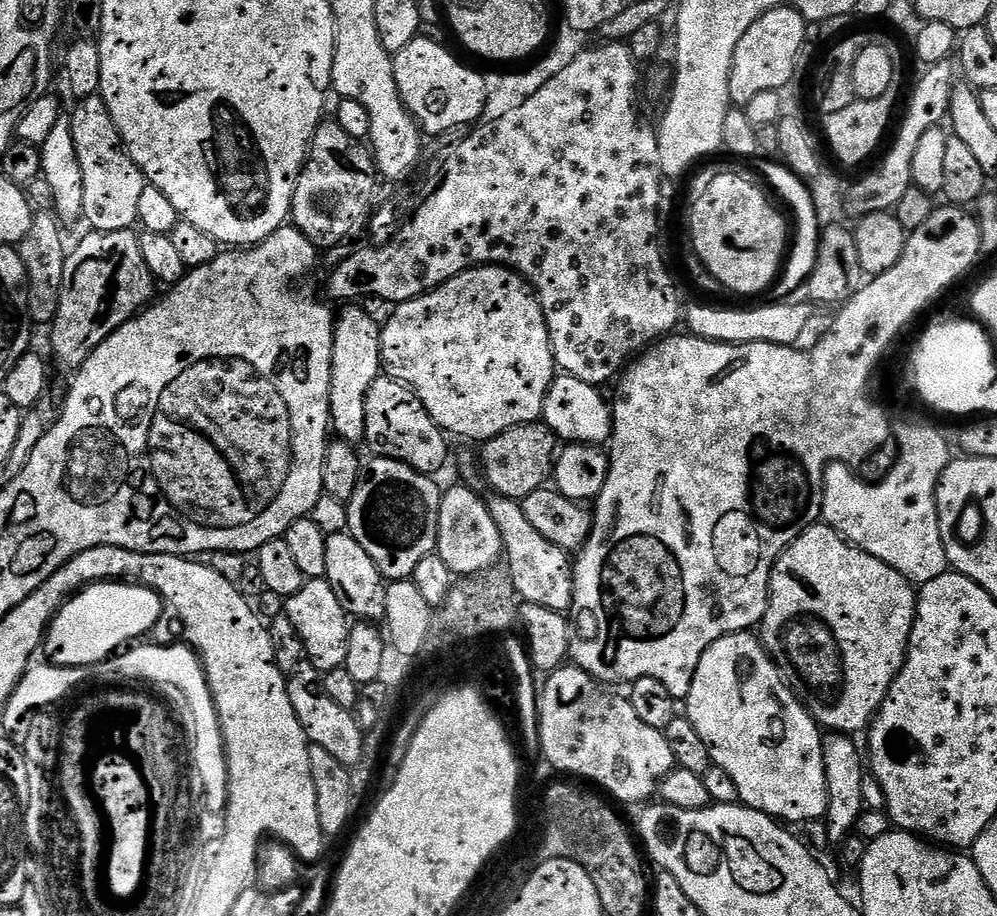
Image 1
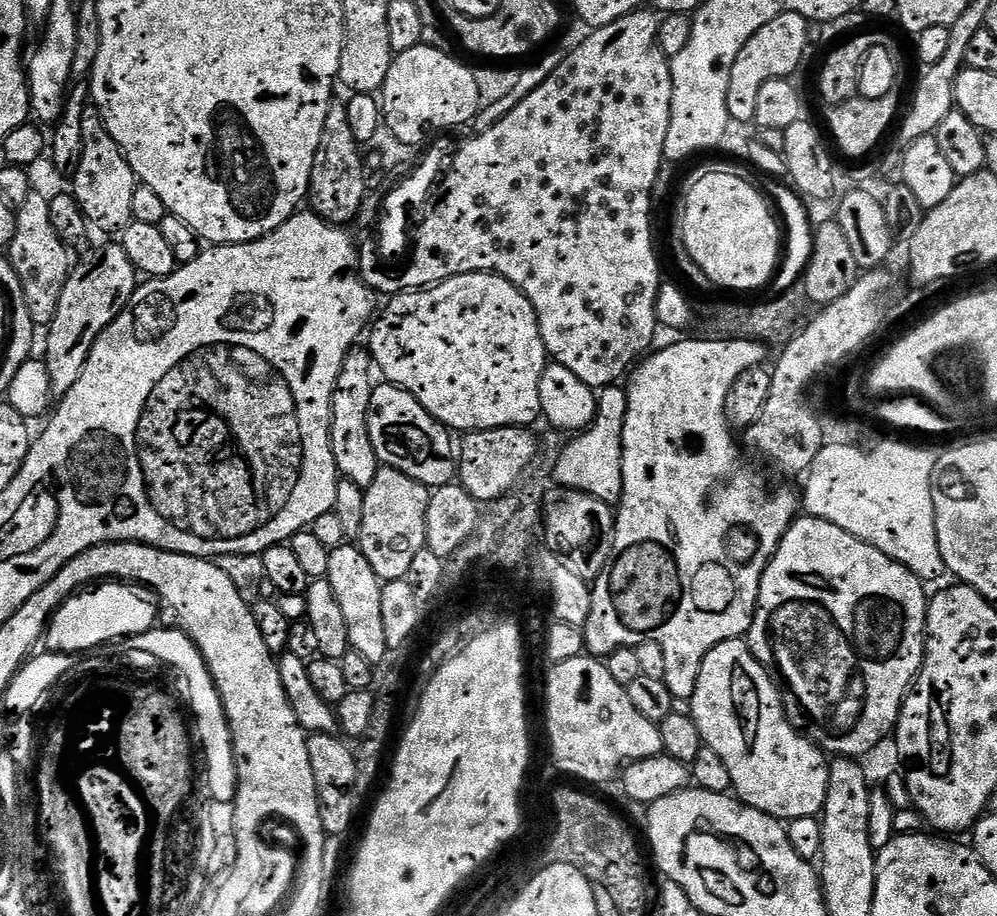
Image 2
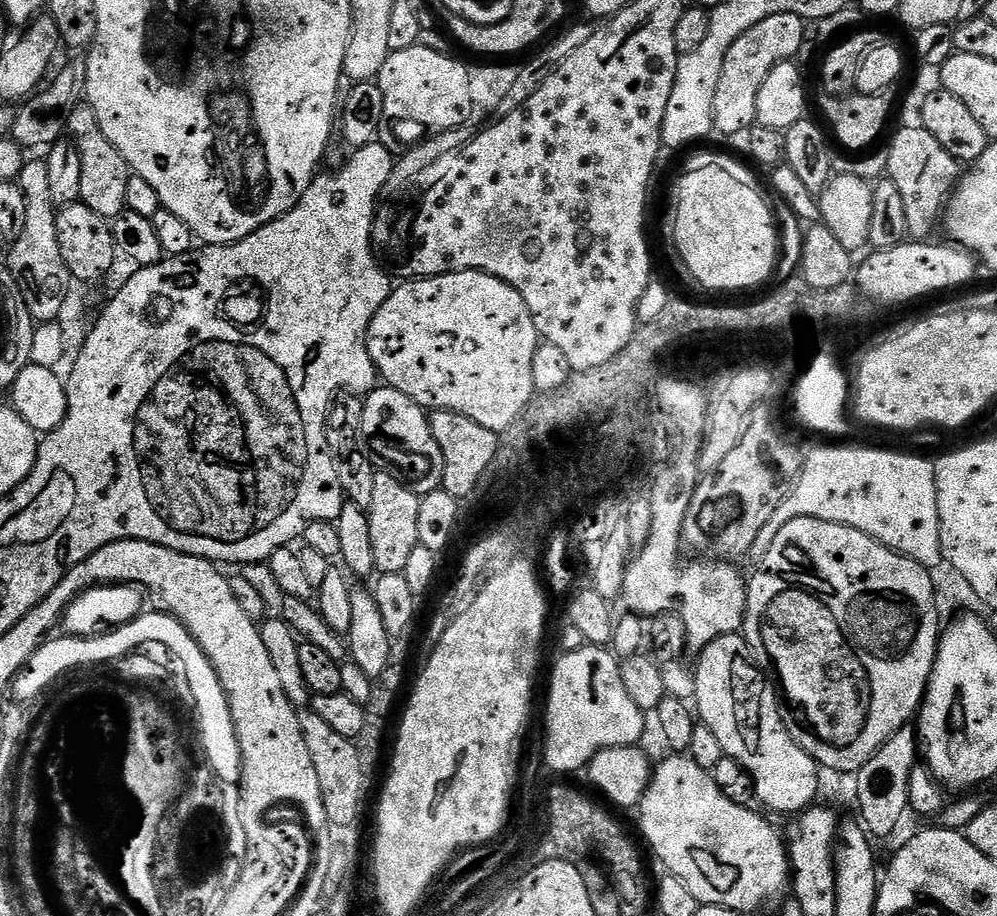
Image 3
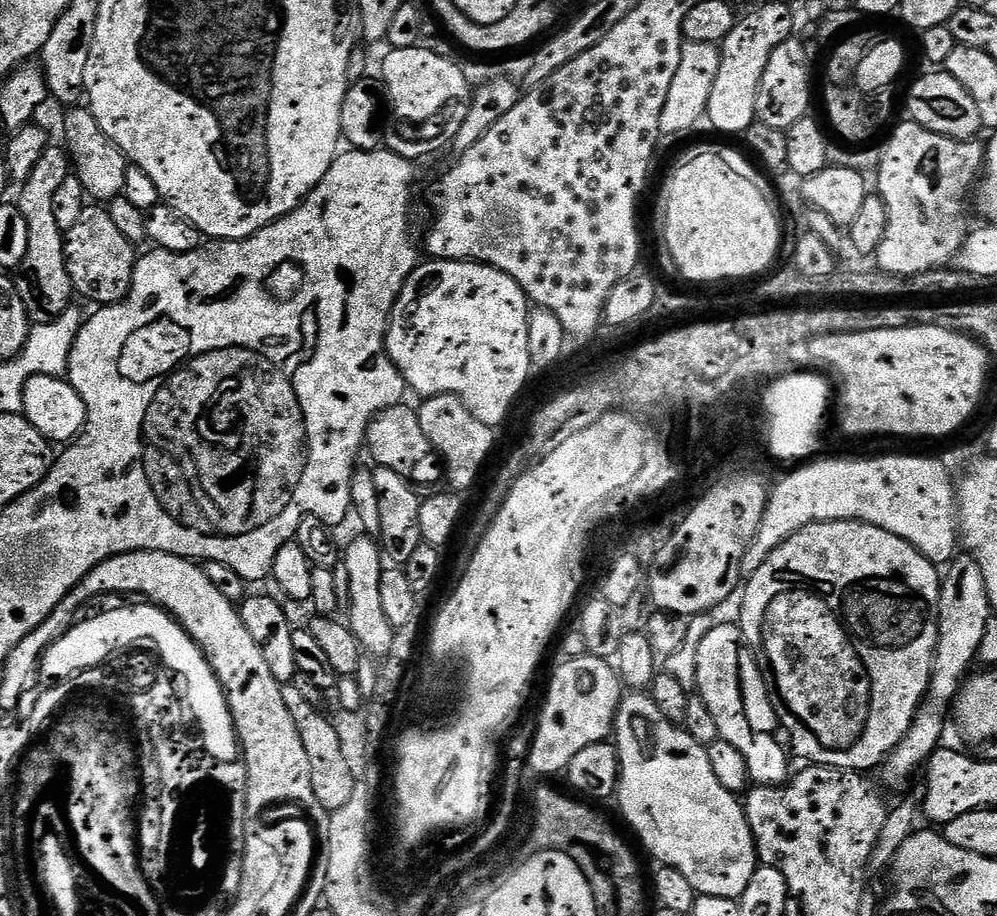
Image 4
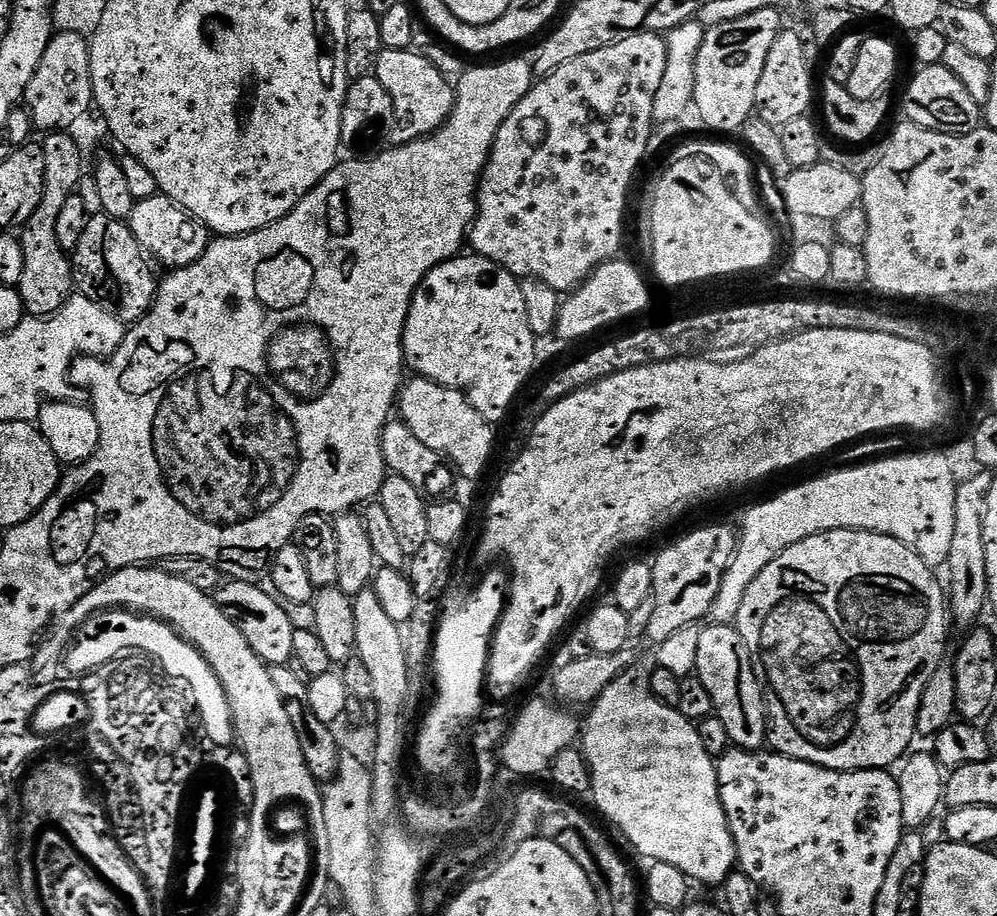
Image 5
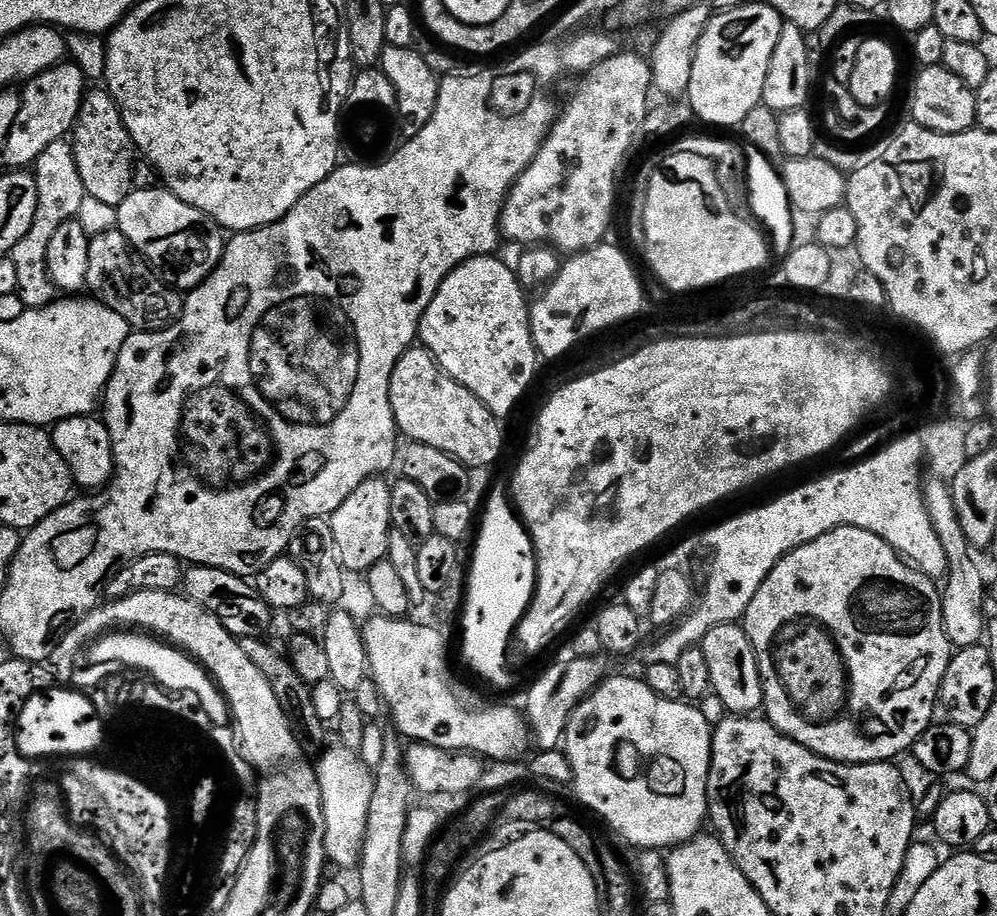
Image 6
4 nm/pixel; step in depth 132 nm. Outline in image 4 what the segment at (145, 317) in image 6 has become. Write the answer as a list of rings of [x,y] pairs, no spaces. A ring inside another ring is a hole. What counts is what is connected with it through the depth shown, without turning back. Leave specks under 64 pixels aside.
[[[85,206],[82,218],[64,233],[64,257],[75,295],[93,300],[93,305],[117,304],[126,298],[134,278],[137,249],[114,227],[110,214],[100,206]]]

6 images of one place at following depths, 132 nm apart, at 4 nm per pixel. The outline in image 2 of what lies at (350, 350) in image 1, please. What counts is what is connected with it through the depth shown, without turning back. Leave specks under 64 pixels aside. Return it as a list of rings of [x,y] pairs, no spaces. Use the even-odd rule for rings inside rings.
[[[353,350],[344,360],[342,370],[338,374],[338,382],[332,395],[332,429],[330,442],[336,463],[336,471],[343,479],[354,482],[360,488],[368,488],[370,482],[382,467],[380,459],[374,454],[374,446],[370,442],[368,429],[368,411],[374,387],[374,361],[367,351]]]

